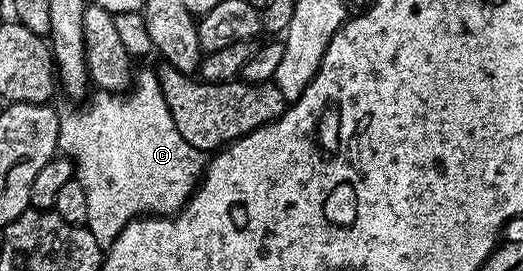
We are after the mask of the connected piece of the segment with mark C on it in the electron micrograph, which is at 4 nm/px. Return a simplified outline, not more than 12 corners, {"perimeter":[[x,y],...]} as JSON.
{"perimeter":[[151,67],[61,115],[101,246],[171,217],[206,156]]}

